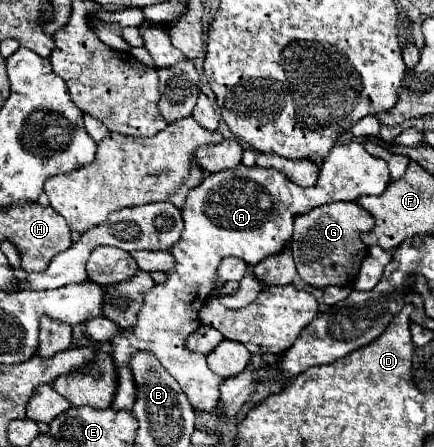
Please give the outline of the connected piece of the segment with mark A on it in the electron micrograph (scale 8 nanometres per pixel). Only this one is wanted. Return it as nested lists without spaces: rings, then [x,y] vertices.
[[[361,143],[335,145],[323,159],[319,169],[319,181],[313,187],[299,187],[281,171],[263,167],[239,165],[231,171],[219,171],[205,175],[199,187],[193,187],[181,207],[183,233],[181,239],[169,249],[175,265],[165,273],[167,281],[155,285],[145,293],[137,323],[133,329],[123,329],[121,335],[111,339],[111,357],[117,367],[117,391],[113,405],[119,409],[131,409],[135,403],[135,383],[131,383],[131,371],[127,371],[127,359],[133,351],[151,351],[163,363],[163,367],[177,379],[189,397],[191,405],[201,411],[215,409],[219,401],[221,377],[207,367],[205,355],[195,355],[183,347],[183,339],[191,335],[199,323],[199,309],[215,289],[215,271],[221,259],[237,255],[247,265],[255,265],[267,255],[279,253],[291,239],[293,221],[297,215],[333,201],[355,201],[361,195],[379,195],[389,185],[389,169],[383,159],[371,157]]]

